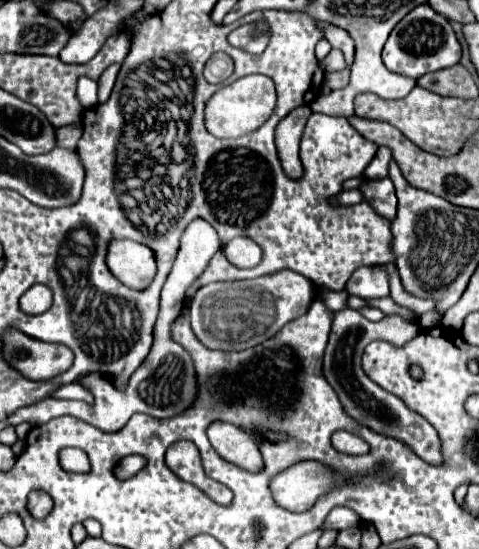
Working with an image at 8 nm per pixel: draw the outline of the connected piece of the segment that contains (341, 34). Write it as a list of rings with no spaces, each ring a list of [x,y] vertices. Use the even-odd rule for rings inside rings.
[[[324,21],[318,25],[318,29],[324,33],[324,37],[330,41],[332,47],[336,47],[336,49],[340,49],[344,53],[346,63],[352,65],[352,59],[354,59],[354,41],[350,39],[350,35],[344,29],[340,29],[340,27],[332,25],[332,23],[324,23]]]

